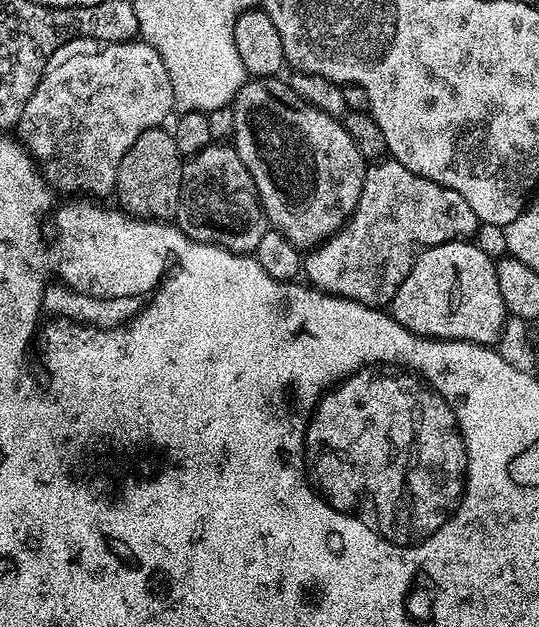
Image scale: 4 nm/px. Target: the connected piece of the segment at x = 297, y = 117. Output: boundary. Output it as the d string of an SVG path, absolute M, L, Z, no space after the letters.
M282 78L247 79L239 92L234 95L232 107L235 118L232 143L234 149L240 154L240 162L244 162L244 166L248 166L248 170L252 174L252 182L258 191L257 198L262 203L267 225L273 231L284 234L284 238L288 238L288 242L292 242L299 250L317 248L325 240L335 236L346 225L347 220L350 219L351 214L356 210L356 202L360 202L360 190L364 186L364 178L368 167L366 157L360 154L360 150L356 150L356 142L352 142L352 134L348 134L345 123L339 117L329 116L326 112L321 112L319 108L313 108L311 104L301 100L294 93L294 89L290 87L289 83L285 79L282 80Z

